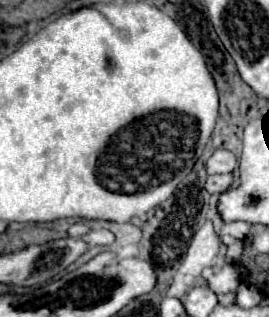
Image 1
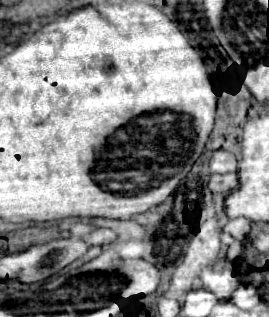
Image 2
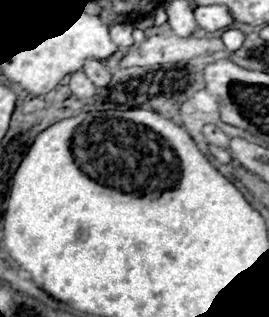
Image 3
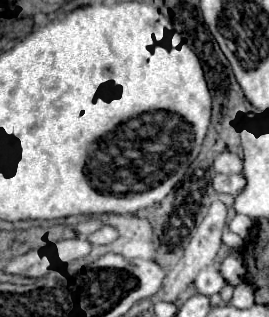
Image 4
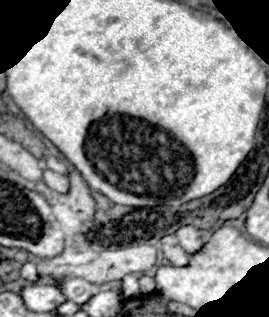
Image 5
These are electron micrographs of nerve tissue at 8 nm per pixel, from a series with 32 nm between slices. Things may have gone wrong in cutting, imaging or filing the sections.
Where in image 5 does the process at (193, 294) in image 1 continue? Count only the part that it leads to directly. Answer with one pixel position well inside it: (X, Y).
(47, 299)

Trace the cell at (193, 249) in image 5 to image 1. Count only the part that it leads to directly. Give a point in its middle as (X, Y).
(223, 161)

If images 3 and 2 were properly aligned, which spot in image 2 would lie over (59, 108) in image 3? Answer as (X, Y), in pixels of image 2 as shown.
(221, 131)

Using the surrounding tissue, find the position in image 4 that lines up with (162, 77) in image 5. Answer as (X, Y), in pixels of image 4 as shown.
(86, 87)

